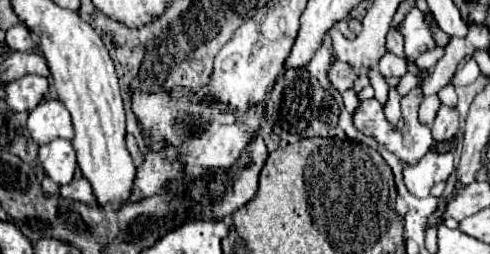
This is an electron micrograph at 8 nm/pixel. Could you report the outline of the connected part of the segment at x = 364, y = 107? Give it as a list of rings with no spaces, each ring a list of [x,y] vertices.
[[[418,87],[412,89],[412,91],[406,95],[406,103],[402,103],[406,125],[404,125],[402,129],[398,129],[396,125],[392,125],[392,123],[386,119],[386,115],[384,115],[384,105],[382,105],[380,101],[376,101],[376,99],[366,99],[364,103],[360,103],[360,107],[358,107],[358,109],[354,111],[354,115],[352,115],[352,123],[354,123],[354,127],[356,127],[360,133],[376,139],[380,145],[384,145],[384,147],[386,147],[390,153],[394,153],[398,159],[408,161],[408,163],[416,163],[416,161],[432,147],[432,143],[434,143],[434,139],[432,139],[432,135],[430,135],[430,129],[424,127],[424,125],[418,121],[418,105],[420,105],[420,99],[422,99],[422,93],[420,93]]]

